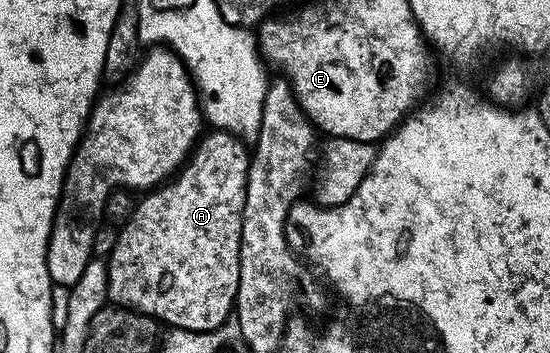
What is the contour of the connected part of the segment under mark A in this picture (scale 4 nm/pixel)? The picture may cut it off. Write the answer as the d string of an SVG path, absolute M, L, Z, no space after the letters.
M217 129L209 133L199 138L190 158L173 178L145 192L135 202L130 219L121 224L106 264L106 298L111 304L130 307L180 331L219 330L221 323L231 318L240 285L240 229L251 152L237 135Z

